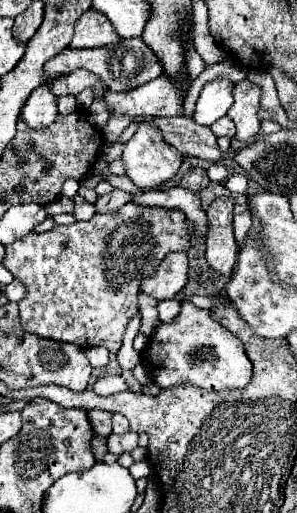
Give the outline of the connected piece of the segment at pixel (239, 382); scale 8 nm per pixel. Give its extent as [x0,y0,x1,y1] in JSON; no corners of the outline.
[140,300,252,390]

